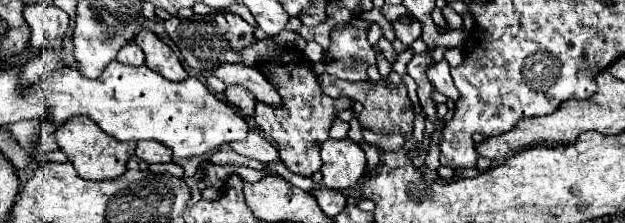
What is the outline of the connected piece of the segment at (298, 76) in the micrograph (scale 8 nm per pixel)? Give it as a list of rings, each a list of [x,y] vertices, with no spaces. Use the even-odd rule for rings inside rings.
[[[284,51],[280,57],[270,59],[270,63],[262,63],[260,69],[266,79],[278,89],[284,103],[282,107],[272,107],[266,103],[256,103],[254,119],[258,127],[278,145],[278,153],[282,163],[298,175],[312,177],[312,173],[320,171],[320,145],[328,139],[330,127],[340,111],[352,107],[352,99],[332,99],[322,93],[318,77],[310,67],[310,59],[298,51]]]

